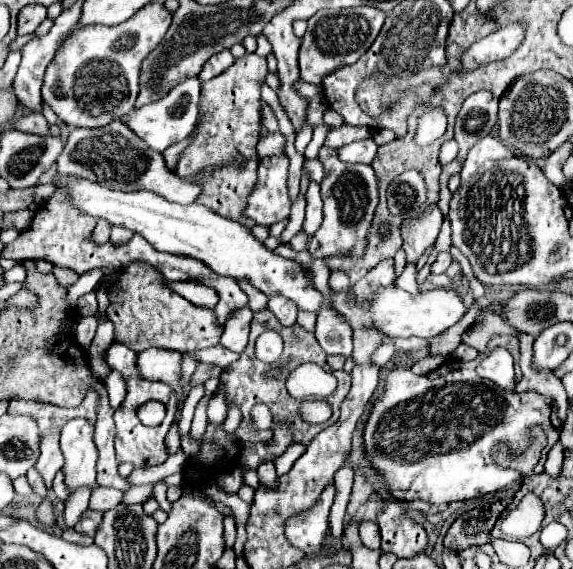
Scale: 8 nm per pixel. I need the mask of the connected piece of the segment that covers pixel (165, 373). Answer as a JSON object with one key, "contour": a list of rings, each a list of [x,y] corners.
{"contour":[[[145,349],[137,353],[137,365],[145,379],[163,381],[181,395],[181,353],[169,349]]]}

